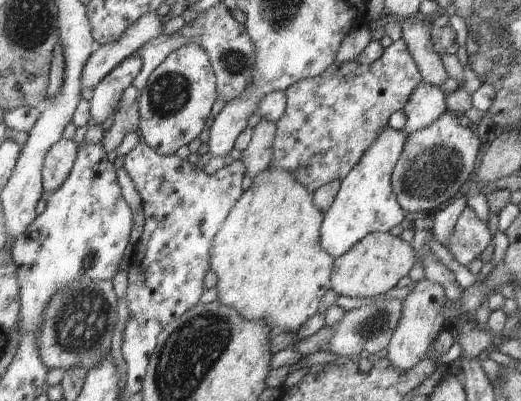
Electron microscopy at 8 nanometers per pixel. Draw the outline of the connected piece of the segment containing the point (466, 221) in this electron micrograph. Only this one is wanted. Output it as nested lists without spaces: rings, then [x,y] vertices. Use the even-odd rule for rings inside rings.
[[[466,205],[460,213],[446,247],[458,264],[467,266],[490,246],[492,238],[487,221],[478,219],[474,210]]]

